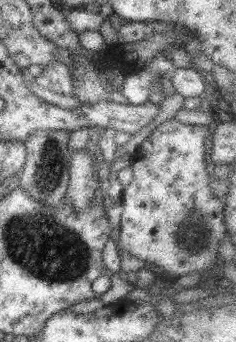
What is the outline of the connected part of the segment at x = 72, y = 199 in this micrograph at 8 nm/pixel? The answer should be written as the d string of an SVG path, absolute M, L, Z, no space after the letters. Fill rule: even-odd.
M86 149L71 152L68 188L64 195L68 206L76 212L84 210L94 197L93 191L98 186L98 180L93 174L93 168Z

